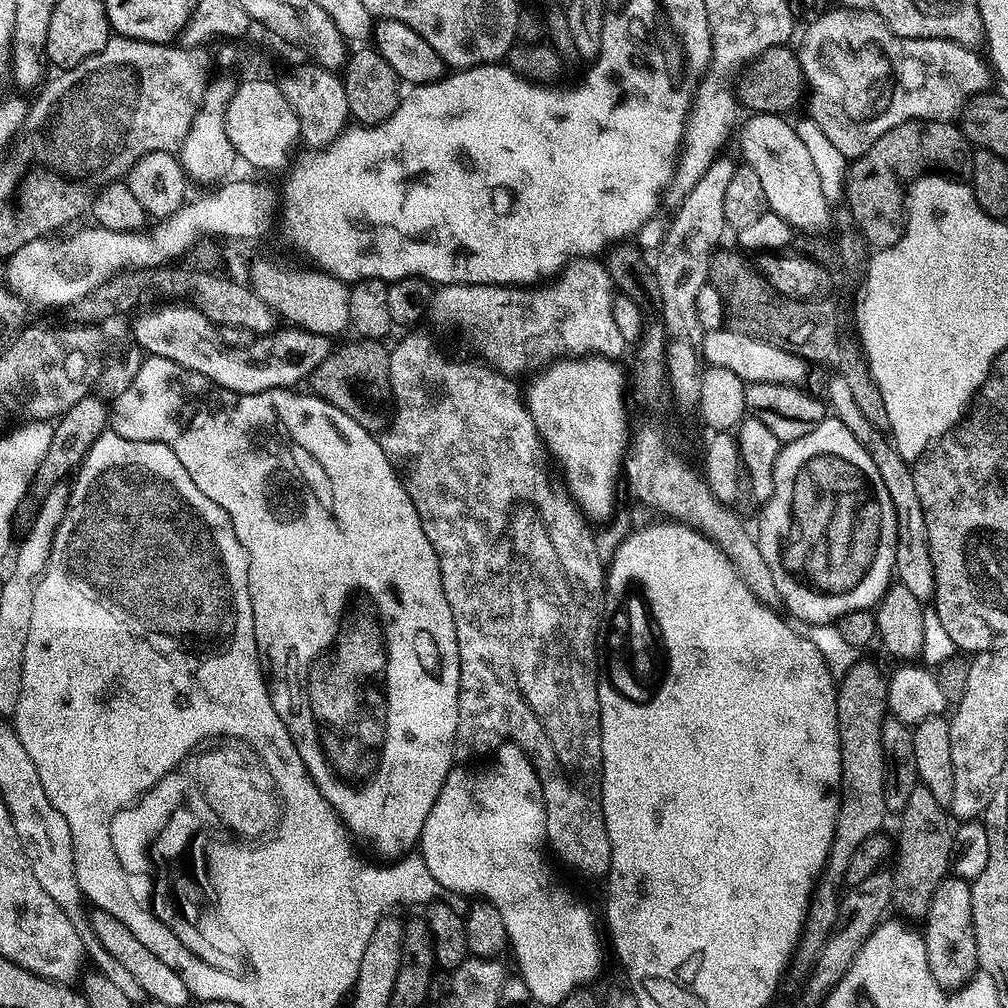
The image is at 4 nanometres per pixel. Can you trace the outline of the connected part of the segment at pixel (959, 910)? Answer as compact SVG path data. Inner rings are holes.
M953 875L943 880L930 902L923 924L926 958L930 962L930 974L934 974L934 982L946 990L963 988L978 971L978 950L972 925L971 883Z

